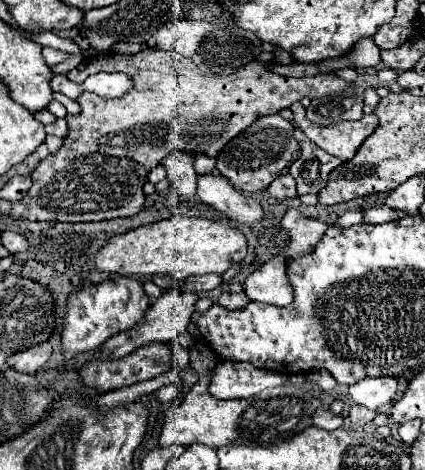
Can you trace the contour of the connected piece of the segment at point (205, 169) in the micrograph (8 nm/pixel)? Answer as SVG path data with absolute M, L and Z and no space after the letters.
M199 154L199 156L195 158L195 170L197 170L199 174L209 174L209 172L213 172L215 162L217 162L215 158L209 158L209 156Z

